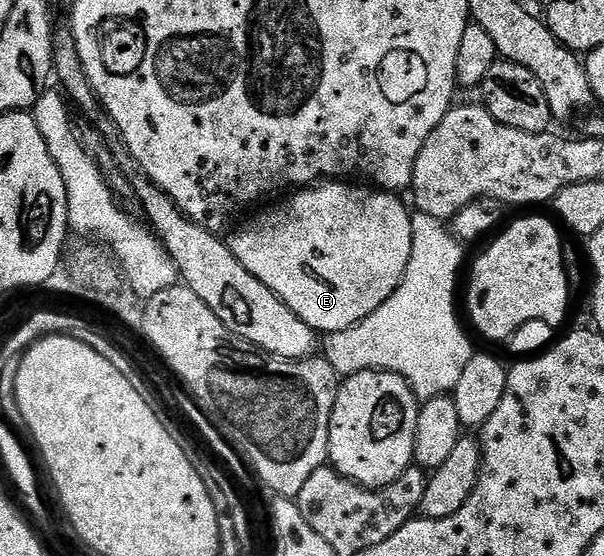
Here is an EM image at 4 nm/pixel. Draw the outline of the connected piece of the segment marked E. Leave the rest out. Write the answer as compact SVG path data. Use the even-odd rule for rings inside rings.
M325 180L320 184L298 189L286 198L289 198L286 202L281 202L278 206L273 206L270 210L255 215L246 226L241 226L234 232L233 238L228 239L230 248L235 252L235 260L239 260L239 264L243 264L243 268L247 268L247 272L251 272L255 280L267 284L267 288L271 288L271 292L275 292L275 296L279 296L279 300L283 300L283 304L287 304L287 308L291 308L291 312L295 312L295 316L299 316L299 320L303 320L303 324L307 324L312 330L327 335L357 326L367 316L371 316L371 312L375 312L379 304L388 300L395 292L395 288L399 288L407 272L407 260L411 260L411 240L413 239L411 228L413 214L410 207L408 205L405 207L397 199L400 197L396 193L380 188L366 188L361 184L350 184L345 180Z

